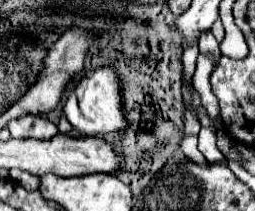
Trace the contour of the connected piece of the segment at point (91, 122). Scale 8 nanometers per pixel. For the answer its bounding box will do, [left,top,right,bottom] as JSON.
[63,67,125,137]

